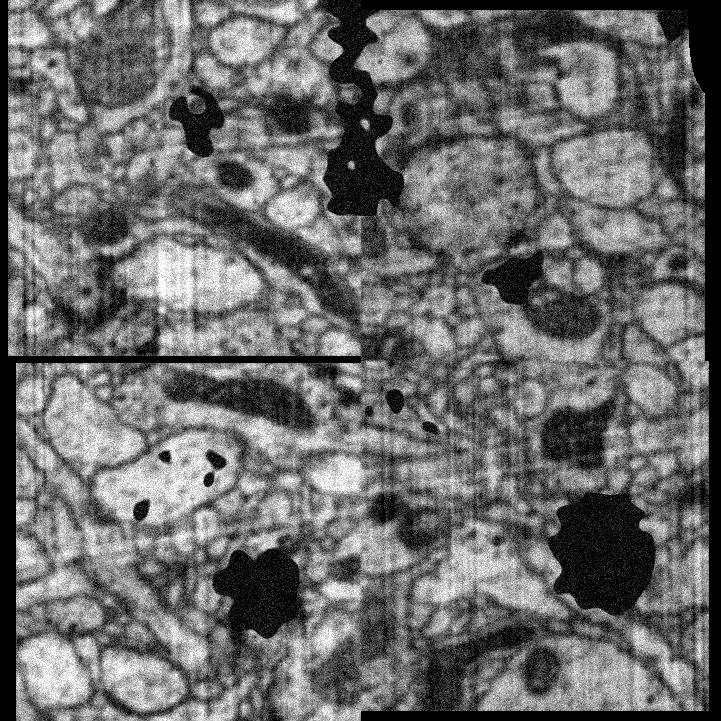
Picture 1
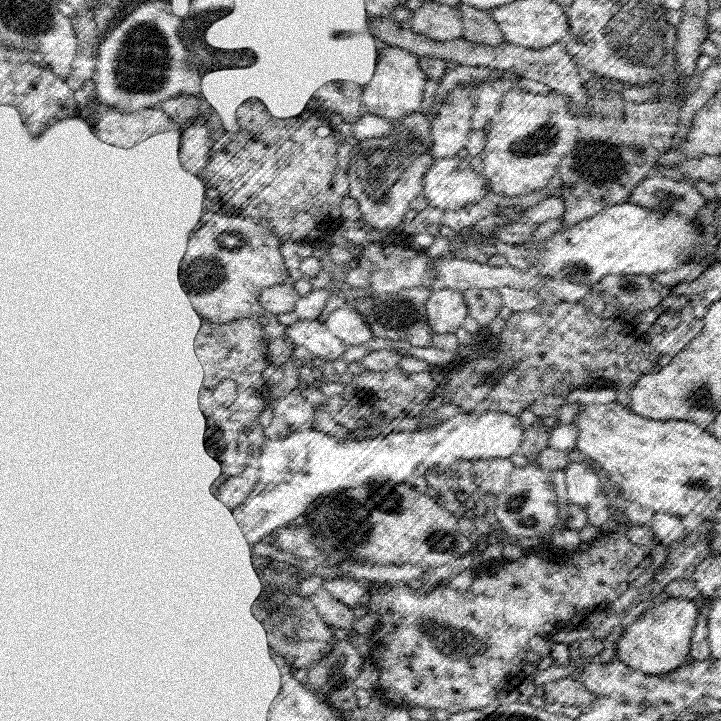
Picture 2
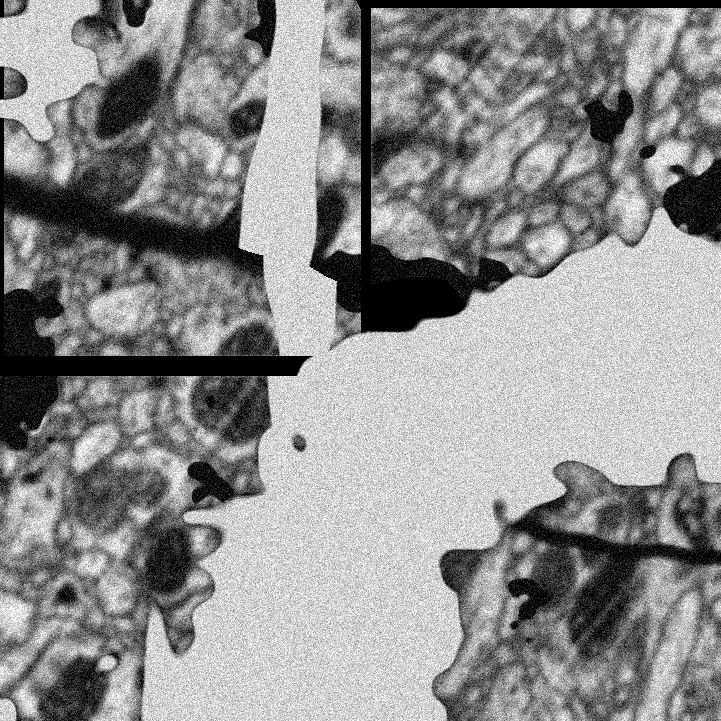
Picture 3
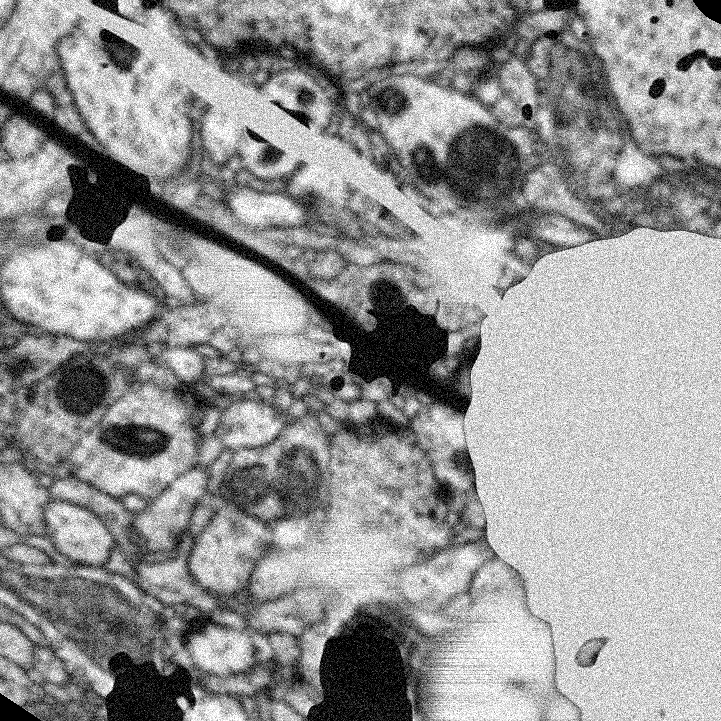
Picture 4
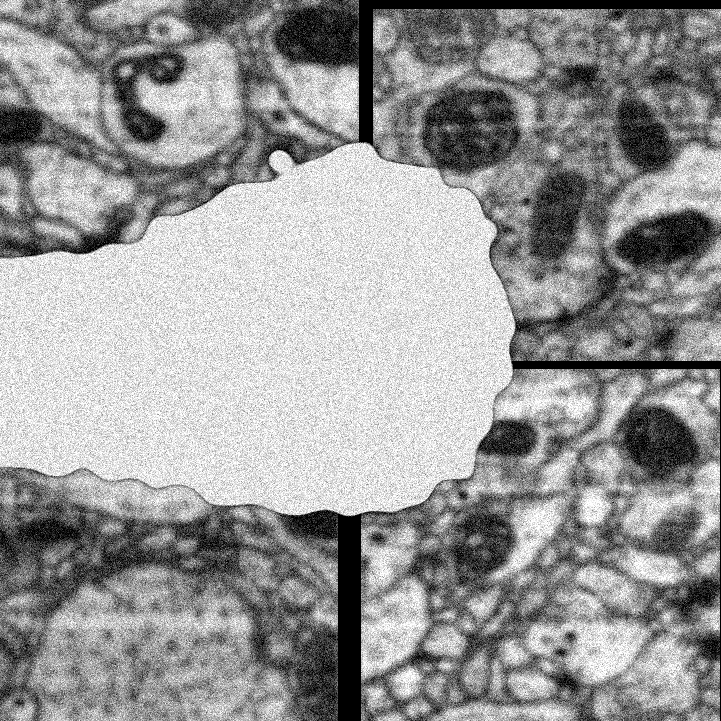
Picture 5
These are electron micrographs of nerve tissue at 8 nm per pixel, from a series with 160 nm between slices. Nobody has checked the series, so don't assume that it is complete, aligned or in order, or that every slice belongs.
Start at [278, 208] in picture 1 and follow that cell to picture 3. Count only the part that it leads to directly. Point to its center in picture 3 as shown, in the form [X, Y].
[96, 441]

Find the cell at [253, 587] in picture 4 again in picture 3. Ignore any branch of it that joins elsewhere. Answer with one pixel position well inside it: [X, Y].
[119, 595]

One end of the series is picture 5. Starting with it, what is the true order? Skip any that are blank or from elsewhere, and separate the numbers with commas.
5, 3, 4, 2, 1

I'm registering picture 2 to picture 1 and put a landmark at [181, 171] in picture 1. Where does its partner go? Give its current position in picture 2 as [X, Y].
[587, 145]

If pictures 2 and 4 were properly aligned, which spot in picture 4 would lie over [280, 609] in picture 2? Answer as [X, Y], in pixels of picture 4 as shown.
[582, 108]

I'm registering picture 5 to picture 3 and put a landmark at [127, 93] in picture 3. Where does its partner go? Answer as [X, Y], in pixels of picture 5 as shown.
[307, 39]

